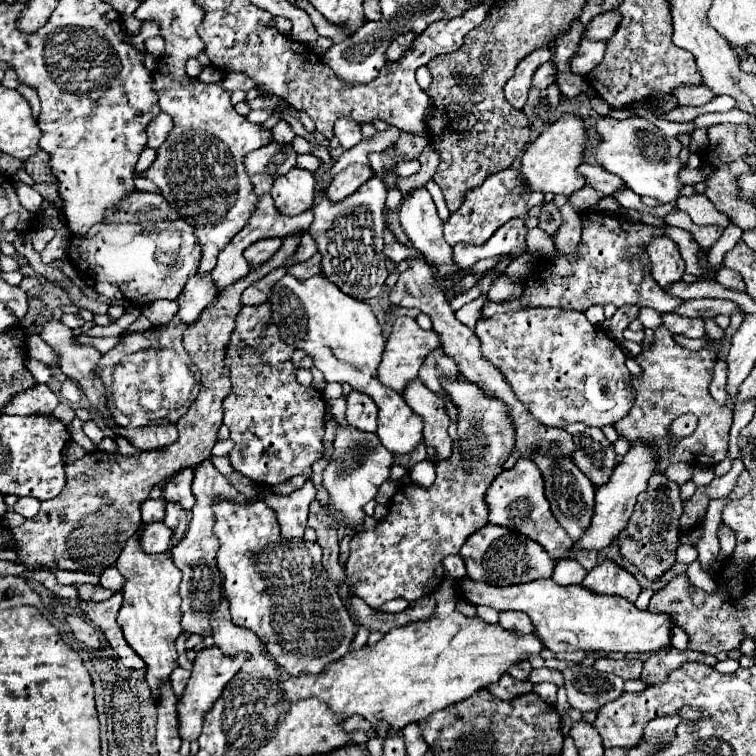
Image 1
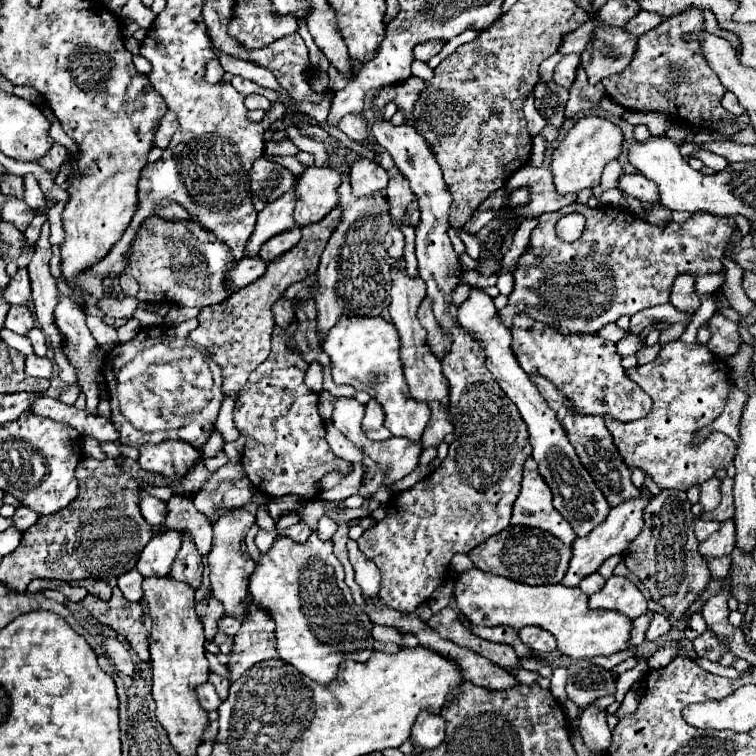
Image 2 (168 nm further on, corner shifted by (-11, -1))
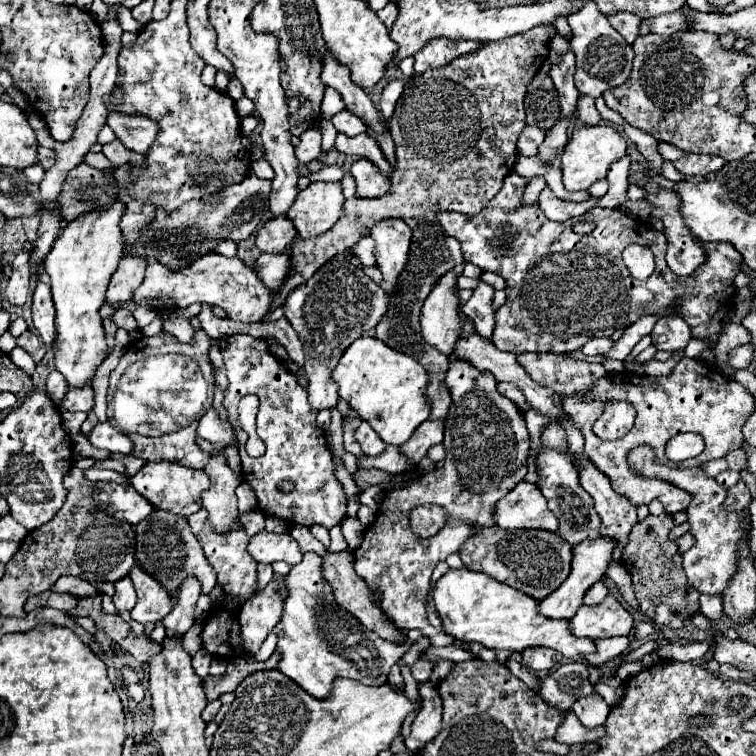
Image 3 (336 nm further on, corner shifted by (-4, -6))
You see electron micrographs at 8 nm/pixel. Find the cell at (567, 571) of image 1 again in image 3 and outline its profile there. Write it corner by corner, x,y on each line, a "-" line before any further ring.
597,581
589,591
587,591
587,595
585,595
585,605
599,605
599,603
603,603
603,599
609,595
609,591
607,591
607,587
605,587
605,583
603,581

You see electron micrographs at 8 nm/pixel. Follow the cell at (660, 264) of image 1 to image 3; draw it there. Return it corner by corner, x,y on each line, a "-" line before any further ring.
669,315
657,321
655,329
651,331
651,339
659,351
673,353
673,351
683,351
687,347
691,331
689,325
679,315

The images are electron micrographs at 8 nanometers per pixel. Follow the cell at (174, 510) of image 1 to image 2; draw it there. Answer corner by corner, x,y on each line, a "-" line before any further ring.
188,532
182,534
182,548
172,564
172,570
170,574
176,578
176,580
182,580
182,582
188,582
192,584
194,588
198,588
202,584
202,556
196,548
196,544
192,542
192,536

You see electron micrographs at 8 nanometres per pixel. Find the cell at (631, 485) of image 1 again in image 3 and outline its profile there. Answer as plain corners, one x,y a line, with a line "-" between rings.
585,539
581,545
573,547
573,567
571,567
571,575
565,579
565,583
561,583
561,587
557,591
553,591
553,595
549,595
549,599
543,599
539,603
539,615
549,617
549,619
573,619
573,615
577,613
577,609
583,605
583,597
589,591
589,587
593,583
597,583
603,575
605,569
611,563
611,553
613,553
613,541
609,539

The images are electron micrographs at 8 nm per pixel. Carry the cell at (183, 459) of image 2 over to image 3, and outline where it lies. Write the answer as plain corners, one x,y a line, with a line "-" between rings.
159,461
159,463
147,463
137,475
131,477
131,485
155,507
155,509
163,509
181,517
189,517
193,513
197,513
201,507
201,493
207,491
211,487
209,477
205,475
205,471
197,471
197,469
189,469
177,463
169,463
169,461

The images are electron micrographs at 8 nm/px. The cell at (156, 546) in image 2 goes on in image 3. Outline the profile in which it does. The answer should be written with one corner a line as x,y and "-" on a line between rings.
137,567
131,569
131,581
137,591
137,605
131,611
131,619
137,623
149,623
149,621
161,621
167,613
171,613
173,603
149,575
143,575
143,571
137,571

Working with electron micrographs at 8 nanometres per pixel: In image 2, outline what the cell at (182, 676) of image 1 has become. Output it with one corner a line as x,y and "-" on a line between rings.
204,682
196,688
196,694
198,694
198,702
204,710
216,710
218,704
220,704
220,698
214,690
214,686
210,682

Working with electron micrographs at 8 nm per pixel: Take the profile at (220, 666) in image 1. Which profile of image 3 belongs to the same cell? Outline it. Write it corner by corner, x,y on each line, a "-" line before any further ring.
277,577
239,609
241,635
251,657
257,653
269,631
281,621
285,595
289,595
289,591
283,583
283,577

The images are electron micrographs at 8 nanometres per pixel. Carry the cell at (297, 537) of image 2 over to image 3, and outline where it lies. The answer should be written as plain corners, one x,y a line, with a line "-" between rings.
259,531
257,535
251,537
247,551
257,563
285,561
289,565
297,565
303,559
303,553
301,553
297,541
289,533
279,535
279,533

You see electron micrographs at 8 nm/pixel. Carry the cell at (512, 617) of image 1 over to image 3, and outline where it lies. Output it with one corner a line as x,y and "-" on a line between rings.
533,647
533,649
525,649
521,655
521,663
525,663
525,667
529,667
533,673
539,671
549,671
553,667
557,667
563,661
563,655
557,651
549,651
545,647

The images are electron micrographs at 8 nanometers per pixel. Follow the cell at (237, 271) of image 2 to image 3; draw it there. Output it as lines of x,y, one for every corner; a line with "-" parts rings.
263,253
257,259
257,277
271,289
279,291
291,273
291,253

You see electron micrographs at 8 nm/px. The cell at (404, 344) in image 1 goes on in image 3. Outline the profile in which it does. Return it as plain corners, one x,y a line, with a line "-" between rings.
445,273
429,293
421,309
421,331
431,347
451,355
461,335
461,313
457,297
457,273

